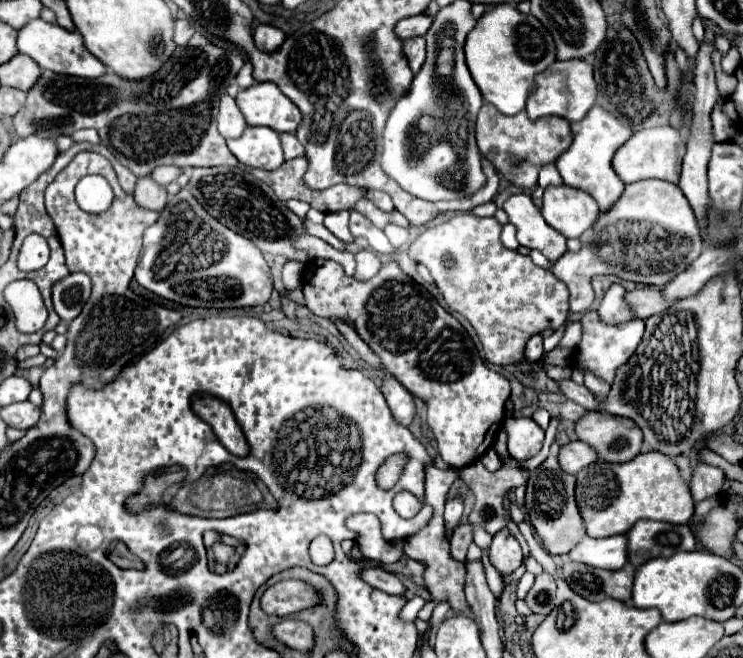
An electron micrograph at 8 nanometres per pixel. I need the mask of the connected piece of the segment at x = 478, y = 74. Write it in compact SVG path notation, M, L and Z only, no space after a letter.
M498 4L492 10L488 10L474 26L474 30L466 38L466 64L468 70L476 82L476 86L482 92L482 98L490 104L494 104L502 114L518 114L526 106L526 98L532 88L534 74L546 70L550 64L556 62L556 44L550 36L550 32L542 26L542 22L532 14L520 14L514 6Z

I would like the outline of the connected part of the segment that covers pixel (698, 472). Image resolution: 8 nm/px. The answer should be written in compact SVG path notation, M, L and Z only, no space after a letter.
M698 464L698 468L694 470L692 482L690 482L690 490L692 490L692 498L696 502L702 502L710 496L716 496L722 488L722 480L724 480L724 472L716 466L708 466L708 464Z

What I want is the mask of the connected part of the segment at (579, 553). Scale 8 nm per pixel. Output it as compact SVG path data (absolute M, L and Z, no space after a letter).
M610 536L610 538L584 538L578 546L574 546L568 554L572 562L580 562L594 568L604 570L620 570L626 564L626 536Z

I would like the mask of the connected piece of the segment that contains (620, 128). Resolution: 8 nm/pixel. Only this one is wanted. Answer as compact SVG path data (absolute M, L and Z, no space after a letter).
M594 106L580 122L572 124L572 136L574 140L570 148L558 156L556 168L564 184L588 192L590 196L596 198L600 210L606 210L618 200L618 196L624 190L624 182L616 176L610 162L614 152L632 136L632 130L626 128L616 116L610 116L610 112L606 112L604 108Z

